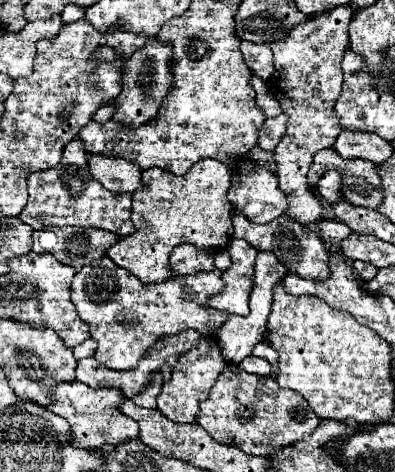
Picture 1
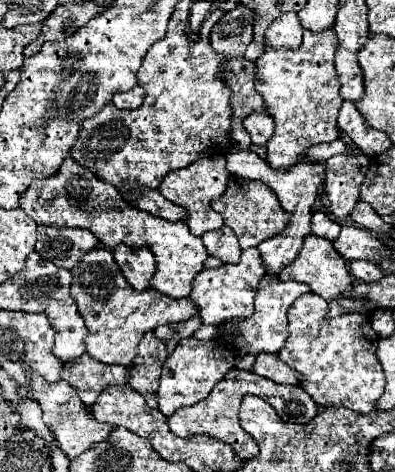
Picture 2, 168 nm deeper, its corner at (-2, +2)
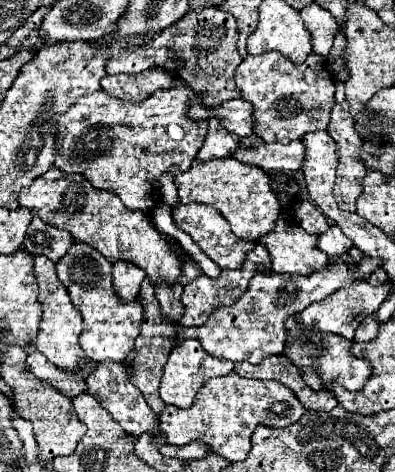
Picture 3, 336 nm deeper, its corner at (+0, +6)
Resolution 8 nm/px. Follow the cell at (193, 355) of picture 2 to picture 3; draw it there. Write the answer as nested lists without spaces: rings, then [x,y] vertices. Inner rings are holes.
[[[196,340],[180,342],[180,346],[176,346],[170,352],[168,364],[164,368],[162,386],[160,386],[160,398],[166,404],[172,404],[176,408],[190,408],[192,402],[194,402],[196,392],[200,392],[200,388],[204,386],[204,382],[210,380],[210,378],[216,378],[216,376],[230,374],[232,366],[234,366],[232,362],[220,362],[220,358],[212,358],[210,354],[204,354],[204,348]]]

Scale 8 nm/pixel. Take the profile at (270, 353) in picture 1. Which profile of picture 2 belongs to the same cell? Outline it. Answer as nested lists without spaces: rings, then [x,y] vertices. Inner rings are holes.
[[[262,352],[256,356],[256,364],[254,364],[252,372],[260,374],[268,380],[280,382],[280,384],[299,385],[302,382],[301,374],[294,374],[293,368],[288,368],[286,364],[282,364],[278,360],[278,356],[270,354],[270,352]]]

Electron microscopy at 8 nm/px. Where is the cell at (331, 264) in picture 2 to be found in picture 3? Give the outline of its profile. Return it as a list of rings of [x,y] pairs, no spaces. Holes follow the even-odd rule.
[[[280,210],[272,232],[258,238],[258,242],[266,246],[272,270],[278,274],[288,272],[308,276],[328,266],[328,256],[318,250],[316,236],[300,230],[290,212]]]

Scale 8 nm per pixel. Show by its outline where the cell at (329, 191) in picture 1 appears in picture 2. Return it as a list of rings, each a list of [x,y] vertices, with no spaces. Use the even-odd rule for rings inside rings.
[[[338,154],[326,160],[326,182],[324,192],[330,200],[330,210],[334,216],[348,216],[358,202],[360,186],[366,176],[366,164],[370,158],[360,154]]]

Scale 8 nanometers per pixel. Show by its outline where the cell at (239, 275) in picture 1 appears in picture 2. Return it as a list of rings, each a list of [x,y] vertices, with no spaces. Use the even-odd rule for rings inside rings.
[[[258,248],[242,250],[238,264],[224,264],[220,268],[202,270],[202,274],[198,274],[198,278],[194,280],[194,290],[190,294],[190,298],[200,310],[202,322],[220,326],[222,322],[232,318],[250,318],[250,314],[254,314],[254,296],[258,292],[258,282],[264,274],[266,272]]]

